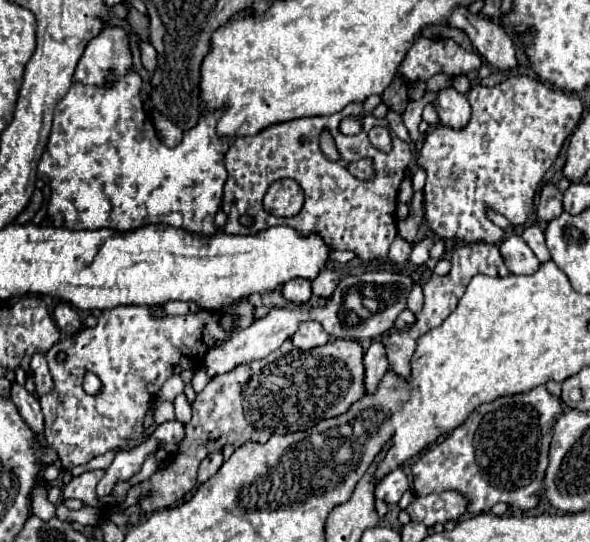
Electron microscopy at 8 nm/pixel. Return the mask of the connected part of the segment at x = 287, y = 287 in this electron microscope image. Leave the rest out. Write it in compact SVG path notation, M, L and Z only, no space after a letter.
M290 279L288 283L282 285L282 295L296 303L296 305L302 305L302 303L308 303L310 297L312 297L312 289L310 289L310 281L308 279Z

